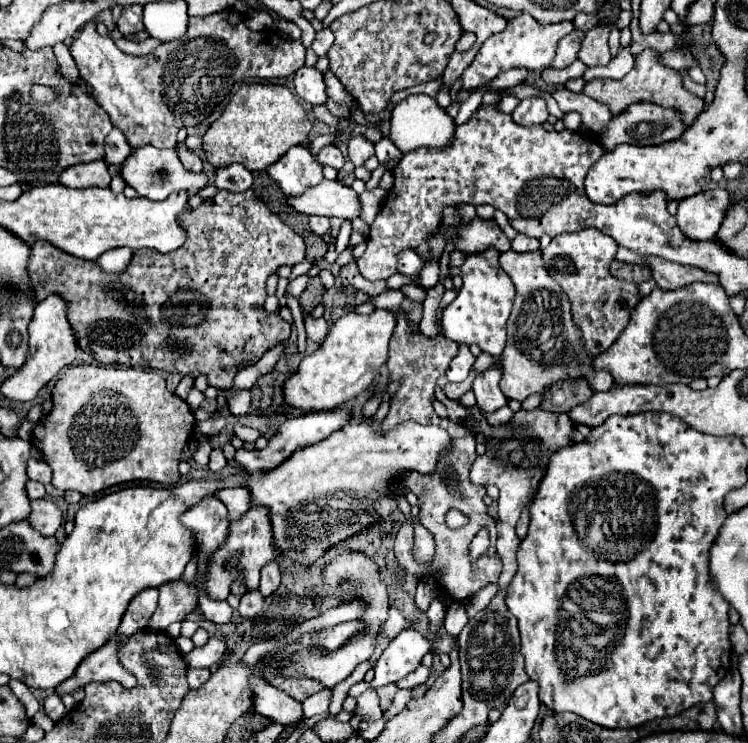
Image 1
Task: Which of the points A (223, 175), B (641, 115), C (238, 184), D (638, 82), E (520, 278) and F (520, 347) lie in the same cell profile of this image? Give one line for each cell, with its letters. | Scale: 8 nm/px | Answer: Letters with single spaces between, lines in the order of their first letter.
A C
B
D
E F

